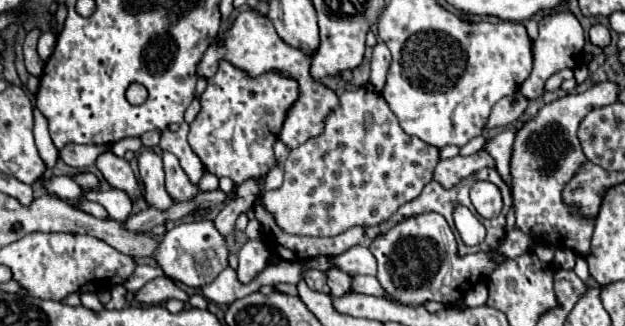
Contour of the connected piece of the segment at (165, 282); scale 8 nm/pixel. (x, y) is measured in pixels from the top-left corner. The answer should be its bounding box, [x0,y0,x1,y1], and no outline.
[137,276,189,304]

